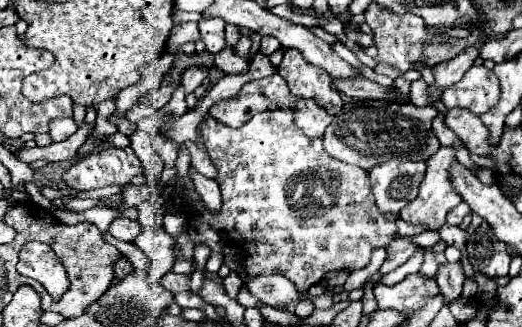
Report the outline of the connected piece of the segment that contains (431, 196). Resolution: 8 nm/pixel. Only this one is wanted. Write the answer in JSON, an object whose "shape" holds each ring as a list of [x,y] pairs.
{"shape":[[[443,145],[429,161],[427,161],[427,175],[423,179],[419,197],[415,197],[415,201],[411,201],[407,207],[401,209],[401,219],[413,225],[423,225],[427,231],[437,231],[443,223],[447,213],[457,207],[461,203],[461,197],[455,193],[451,181],[449,181],[449,165],[455,159],[455,149],[449,145]]]}

